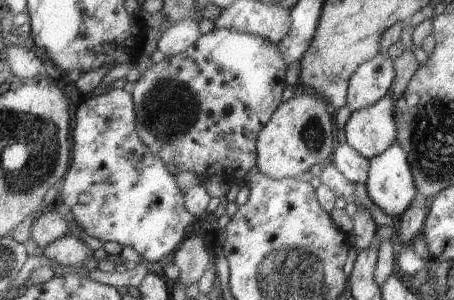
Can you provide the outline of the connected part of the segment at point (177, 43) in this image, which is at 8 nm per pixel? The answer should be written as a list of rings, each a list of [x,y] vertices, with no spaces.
[[[185,18],[163,34],[163,38],[158,42],[158,50],[165,57],[181,54],[191,48],[201,38],[201,35],[199,21]]]

